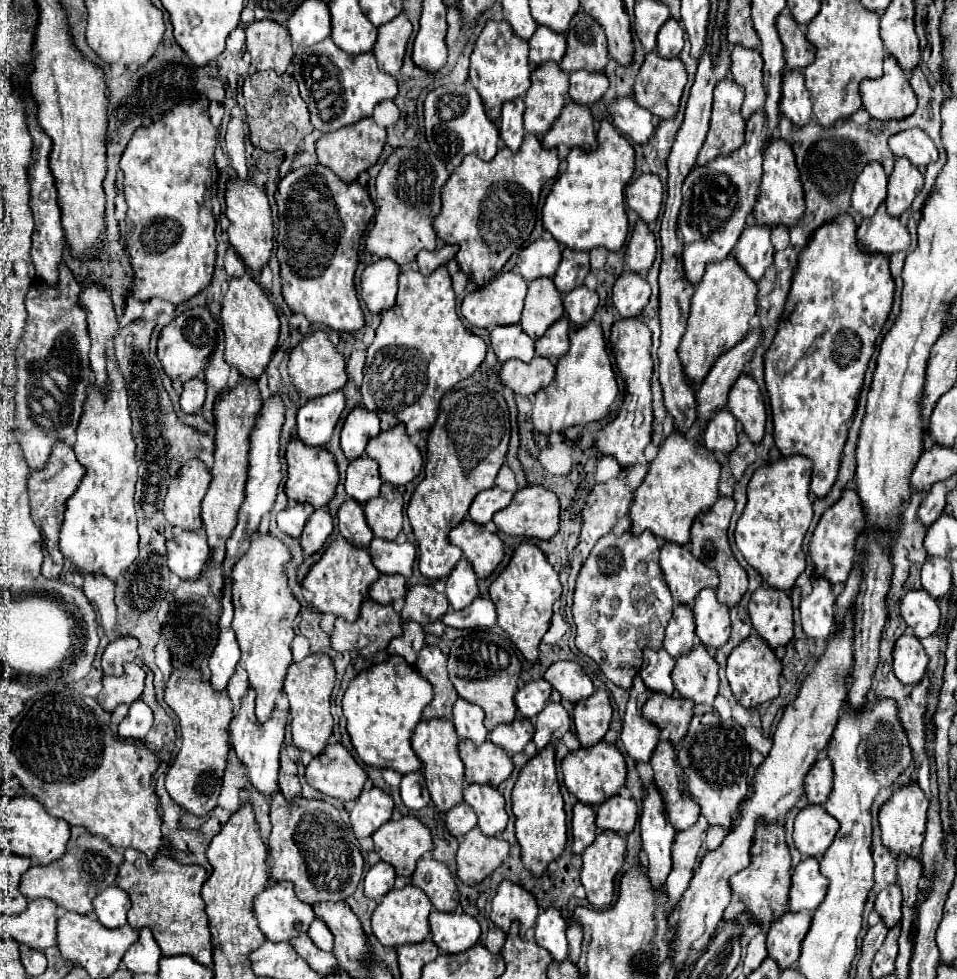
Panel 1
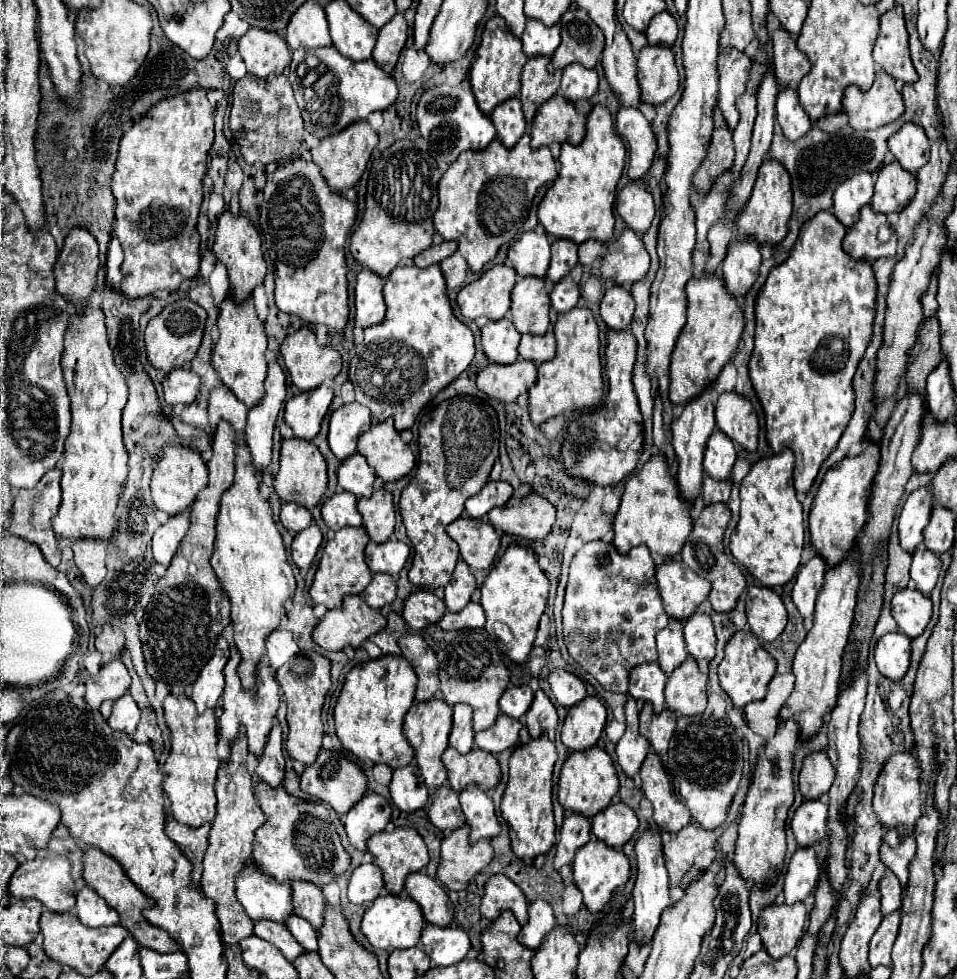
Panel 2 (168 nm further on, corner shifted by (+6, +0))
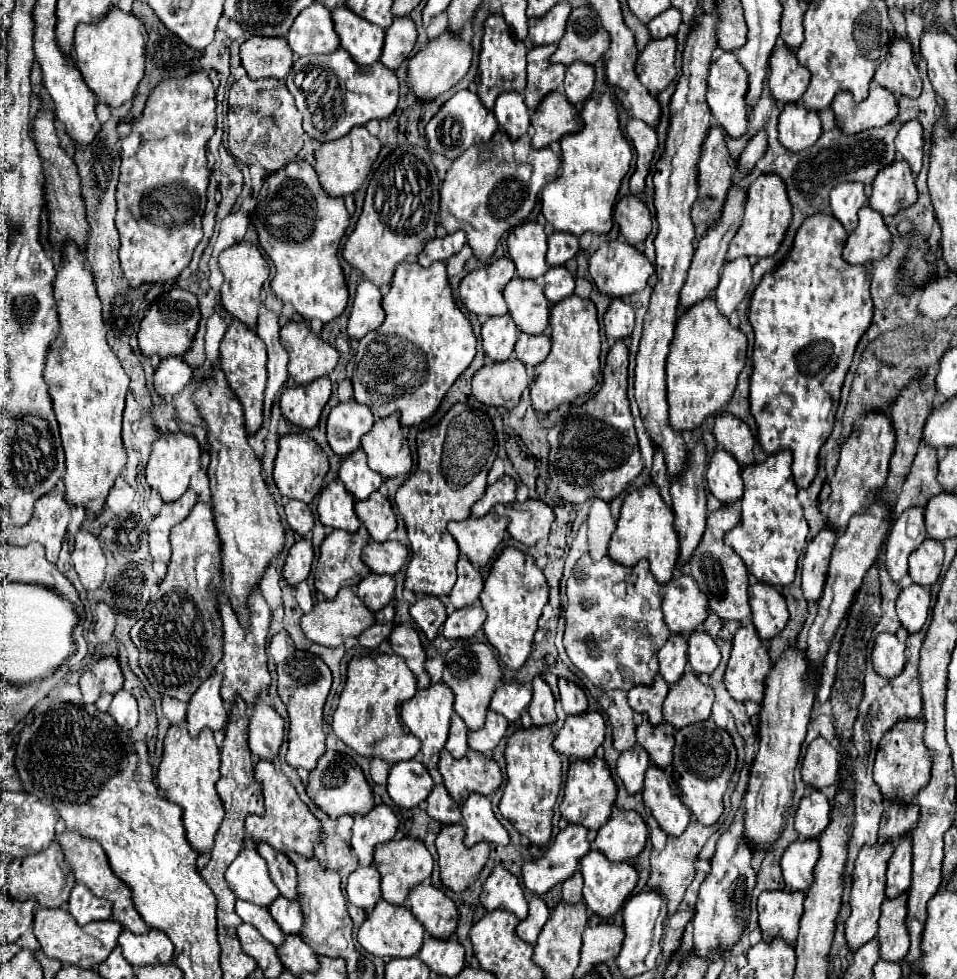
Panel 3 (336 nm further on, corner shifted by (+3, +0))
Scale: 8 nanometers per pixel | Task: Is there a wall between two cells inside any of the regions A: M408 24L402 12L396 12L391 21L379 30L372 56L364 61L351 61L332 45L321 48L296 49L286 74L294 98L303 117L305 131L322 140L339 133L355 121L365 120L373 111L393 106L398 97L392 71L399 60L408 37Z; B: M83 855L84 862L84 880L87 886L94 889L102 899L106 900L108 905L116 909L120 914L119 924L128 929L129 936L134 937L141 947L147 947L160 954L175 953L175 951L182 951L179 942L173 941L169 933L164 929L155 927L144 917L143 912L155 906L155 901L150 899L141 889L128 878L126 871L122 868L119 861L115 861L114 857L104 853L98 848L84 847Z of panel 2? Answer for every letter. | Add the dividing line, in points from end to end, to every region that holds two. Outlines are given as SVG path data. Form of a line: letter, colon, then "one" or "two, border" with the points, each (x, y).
A: two, border (371, 56), (385, 72), (391, 75)
B: one

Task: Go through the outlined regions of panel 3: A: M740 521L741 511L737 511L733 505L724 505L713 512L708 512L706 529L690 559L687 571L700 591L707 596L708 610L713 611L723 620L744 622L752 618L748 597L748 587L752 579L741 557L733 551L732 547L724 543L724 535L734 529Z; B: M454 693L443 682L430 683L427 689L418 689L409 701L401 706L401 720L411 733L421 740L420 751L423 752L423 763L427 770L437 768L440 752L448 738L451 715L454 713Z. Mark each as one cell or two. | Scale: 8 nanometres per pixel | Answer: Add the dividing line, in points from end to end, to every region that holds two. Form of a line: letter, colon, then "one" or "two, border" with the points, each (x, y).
A: one
B: one

